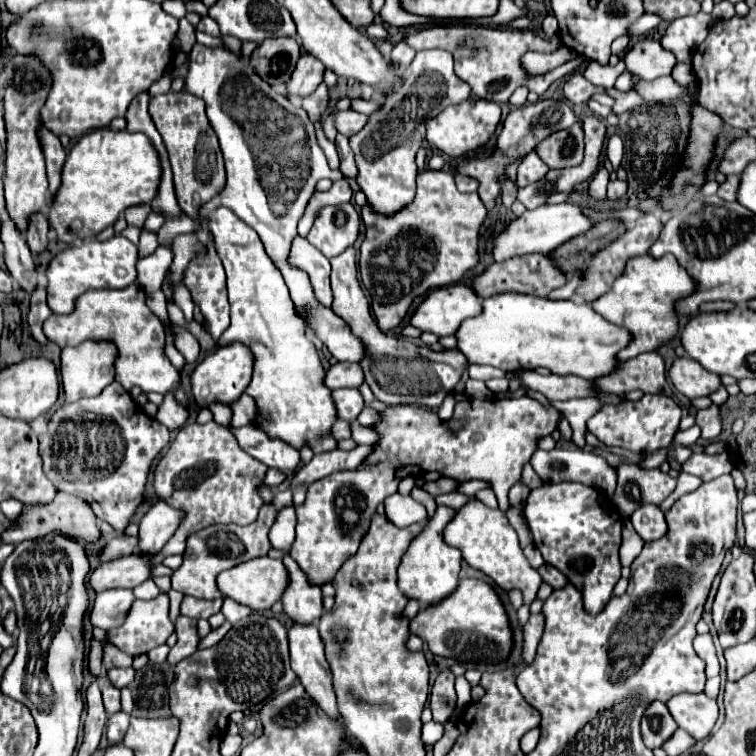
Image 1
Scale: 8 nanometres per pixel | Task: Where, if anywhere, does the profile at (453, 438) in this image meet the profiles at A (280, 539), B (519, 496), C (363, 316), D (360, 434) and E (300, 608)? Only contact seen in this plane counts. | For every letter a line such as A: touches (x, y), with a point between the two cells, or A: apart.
A: touches (295, 529)
B: touches (508, 491)
C: touches (410, 404)
D: touches (378, 434)
E: touches (302, 571)

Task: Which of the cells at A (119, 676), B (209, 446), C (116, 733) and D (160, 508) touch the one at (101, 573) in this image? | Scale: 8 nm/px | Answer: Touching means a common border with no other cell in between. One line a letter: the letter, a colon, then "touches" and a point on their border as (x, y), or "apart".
A: apart
B: touches (150, 562)
C: apart
D: touches (144, 552)

